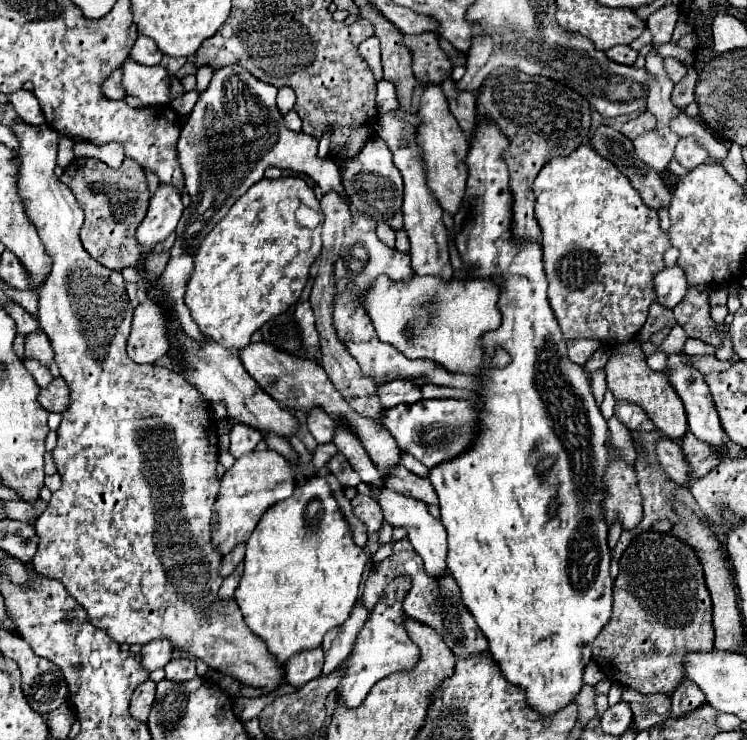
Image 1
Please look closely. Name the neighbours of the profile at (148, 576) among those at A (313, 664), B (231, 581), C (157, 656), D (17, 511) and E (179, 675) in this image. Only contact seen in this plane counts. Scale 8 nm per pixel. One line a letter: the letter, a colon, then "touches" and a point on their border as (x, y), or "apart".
A: touches (283, 674)
B: touches (219, 594)
C: touches (160, 639)
D: touches (42, 512)
E: touches (187, 655)

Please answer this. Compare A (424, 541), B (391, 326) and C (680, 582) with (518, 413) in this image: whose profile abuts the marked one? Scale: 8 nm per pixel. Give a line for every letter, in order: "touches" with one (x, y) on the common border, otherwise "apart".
A: touches (446, 542)
B: touches (497, 309)
C: touches (607, 622)

